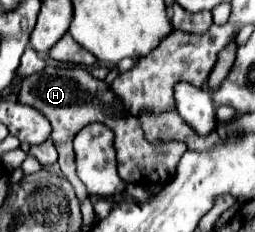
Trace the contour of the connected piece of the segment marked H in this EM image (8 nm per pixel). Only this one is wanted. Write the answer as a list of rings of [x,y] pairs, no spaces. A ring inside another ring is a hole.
[[[47,65],[41,73],[33,73],[21,81],[19,89],[19,103],[31,105],[39,109],[53,125],[51,139],[59,151],[59,165],[63,175],[71,181],[80,202],[85,197],[85,186],[75,171],[75,153],[73,153],[73,137],[77,131],[81,131],[89,123],[103,123],[107,125],[115,139],[113,147],[117,151],[117,173],[123,181],[133,181],[137,185],[161,185],[167,183],[175,175],[175,167],[181,159],[181,155],[187,151],[187,147],[179,141],[169,141],[161,145],[151,145],[143,137],[143,129],[139,123],[139,117],[127,115],[121,109],[121,103],[105,85],[105,81],[95,81],[85,69],[65,69],[65,67],[53,67]]]

